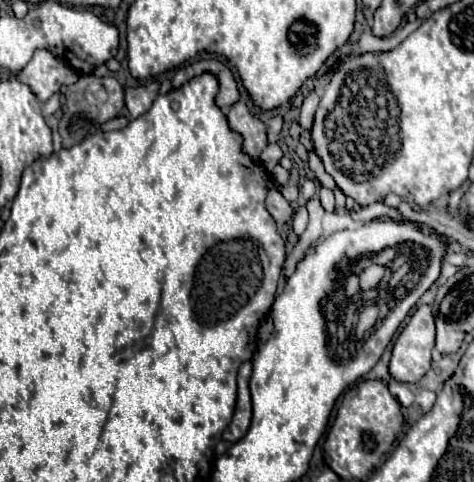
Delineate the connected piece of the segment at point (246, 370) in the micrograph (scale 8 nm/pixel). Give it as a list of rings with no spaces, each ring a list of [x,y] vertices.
[[[244,362],[238,368],[238,400],[236,400],[236,412],[228,428],[224,430],[224,440],[236,442],[244,436],[248,430],[248,424],[252,420],[252,404],[250,404],[250,390],[248,390],[248,380],[252,374],[252,362]]]

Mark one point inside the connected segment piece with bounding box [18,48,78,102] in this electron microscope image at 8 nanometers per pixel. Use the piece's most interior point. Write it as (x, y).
(45, 73)

